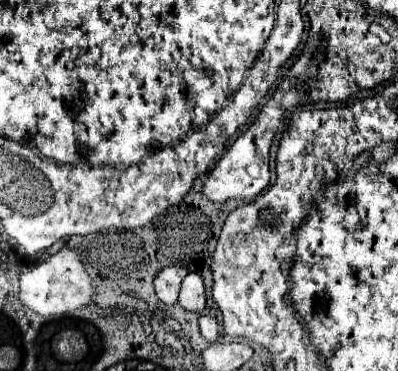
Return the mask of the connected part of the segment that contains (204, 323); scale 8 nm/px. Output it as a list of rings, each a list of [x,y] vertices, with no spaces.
[[[200,315],[198,319],[198,327],[200,327],[200,333],[202,337],[208,341],[208,343],[214,343],[218,339],[218,323],[212,315]]]

